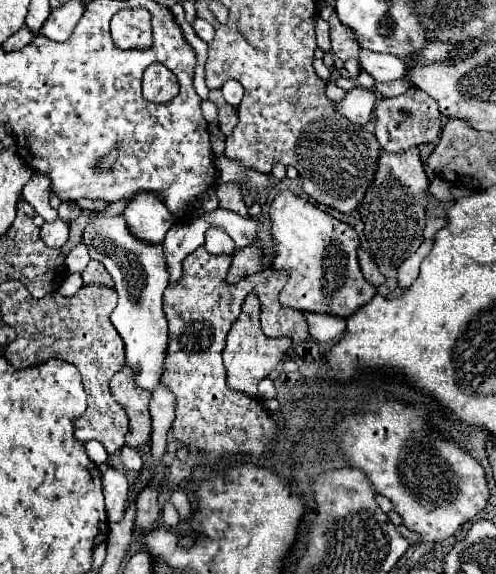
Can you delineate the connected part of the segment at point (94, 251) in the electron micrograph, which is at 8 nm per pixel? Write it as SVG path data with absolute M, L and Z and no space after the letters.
M97 212L89 214L91 222L83 230L83 240L93 260L101 260L113 278L113 286L119 294L119 304L111 314L111 322L125 342L125 364L133 372L137 386L153 392L163 376L167 358L167 318L163 312L163 290L169 276L163 262L161 246L139 242L125 226L123 216L111 218Z

